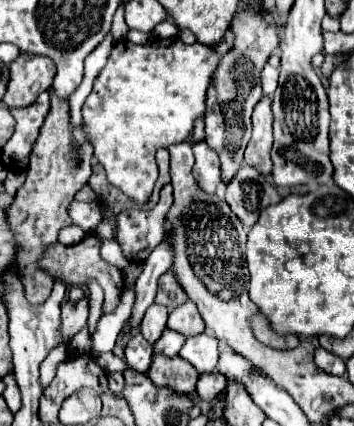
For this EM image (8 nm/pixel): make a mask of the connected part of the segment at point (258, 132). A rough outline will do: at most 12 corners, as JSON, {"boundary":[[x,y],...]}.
{"boundary":[[270,99],[252,115],[252,139],[244,163],[266,177],[272,173]]}

